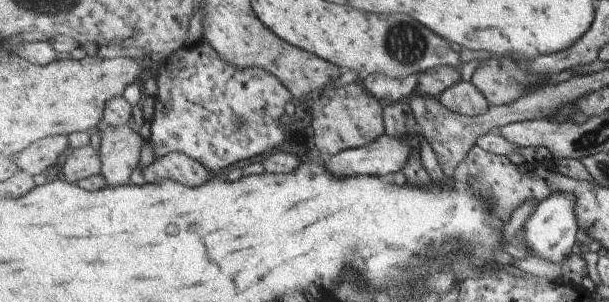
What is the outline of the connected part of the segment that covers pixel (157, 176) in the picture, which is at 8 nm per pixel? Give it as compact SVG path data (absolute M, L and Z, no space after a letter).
M180 152L170 153L154 160L141 170L141 175L147 183L174 180L190 187L200 187L214 177L212 171L205 165Z

